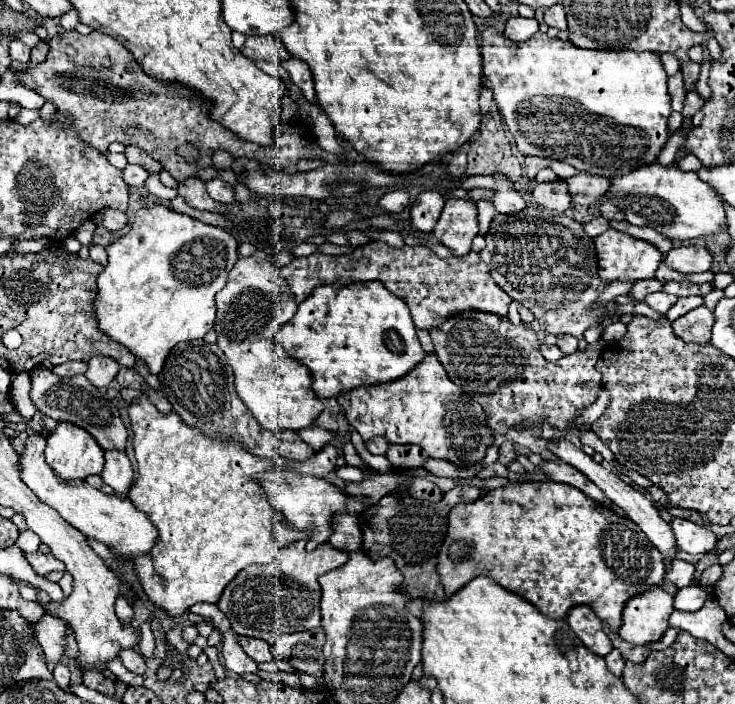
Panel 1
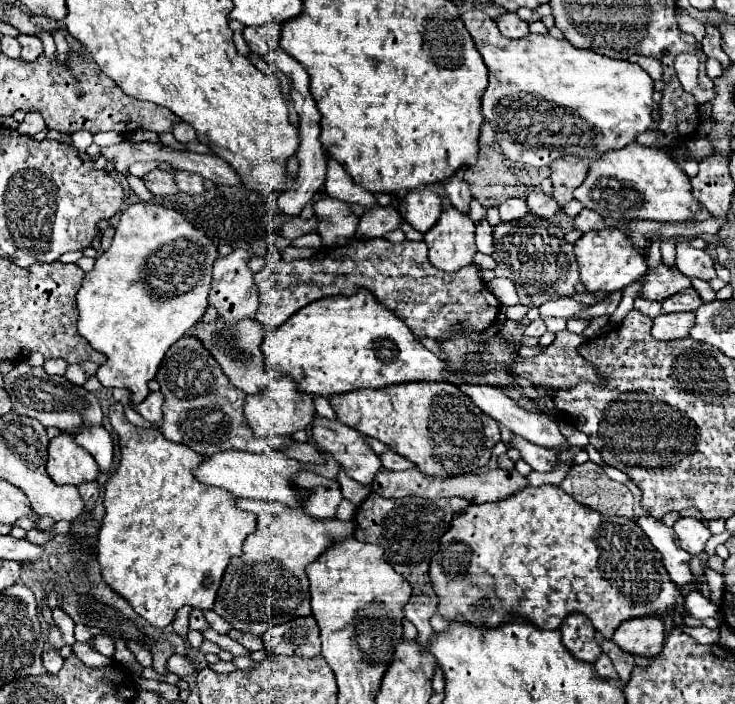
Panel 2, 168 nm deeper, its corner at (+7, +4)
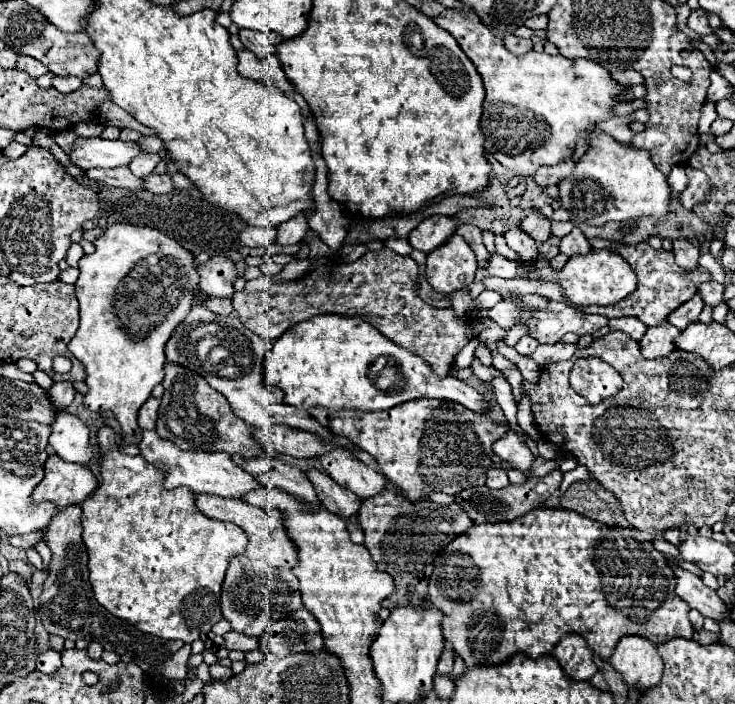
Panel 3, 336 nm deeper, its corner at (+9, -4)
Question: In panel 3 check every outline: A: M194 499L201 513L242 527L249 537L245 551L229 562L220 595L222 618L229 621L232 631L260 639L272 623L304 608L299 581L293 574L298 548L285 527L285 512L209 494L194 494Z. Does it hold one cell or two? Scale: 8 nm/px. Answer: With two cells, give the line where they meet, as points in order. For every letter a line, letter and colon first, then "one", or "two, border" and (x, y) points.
A: one

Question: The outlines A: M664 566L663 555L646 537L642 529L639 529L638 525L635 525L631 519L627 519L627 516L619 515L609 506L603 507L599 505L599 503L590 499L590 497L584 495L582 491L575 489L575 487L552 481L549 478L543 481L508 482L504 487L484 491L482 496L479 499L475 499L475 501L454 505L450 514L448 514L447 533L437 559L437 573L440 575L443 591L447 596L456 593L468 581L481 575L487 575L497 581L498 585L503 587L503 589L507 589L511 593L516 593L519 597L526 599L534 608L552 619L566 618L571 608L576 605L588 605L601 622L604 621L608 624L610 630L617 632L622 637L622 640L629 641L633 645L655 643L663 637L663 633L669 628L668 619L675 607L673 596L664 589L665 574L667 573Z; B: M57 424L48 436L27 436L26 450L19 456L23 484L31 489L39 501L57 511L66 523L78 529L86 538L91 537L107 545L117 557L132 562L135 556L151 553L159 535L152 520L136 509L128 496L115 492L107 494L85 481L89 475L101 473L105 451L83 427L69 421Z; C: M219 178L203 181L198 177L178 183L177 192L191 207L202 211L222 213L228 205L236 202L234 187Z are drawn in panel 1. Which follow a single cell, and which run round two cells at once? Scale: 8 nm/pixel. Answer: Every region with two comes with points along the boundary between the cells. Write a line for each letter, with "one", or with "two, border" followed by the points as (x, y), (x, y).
A: two, border (663, 584), (653, 584), (625, 603), (617, 631)
B: two, border (46, 436), (44, 446), (45, 462), (63, 479), (82, 478), (84, 480)
C: two, border (205, 181), (204, 184), (207, 192), (215, 200), (227, 205)

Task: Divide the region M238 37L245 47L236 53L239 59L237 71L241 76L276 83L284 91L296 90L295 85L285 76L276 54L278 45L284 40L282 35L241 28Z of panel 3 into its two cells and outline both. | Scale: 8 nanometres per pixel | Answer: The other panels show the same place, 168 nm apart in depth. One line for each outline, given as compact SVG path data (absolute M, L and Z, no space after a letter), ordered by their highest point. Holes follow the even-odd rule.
M242 28L239 30L238 37L243 42L245 49L260 58L276 54L278 45L281 40L284 40L282 35L278 35L275 32L262 32Z
M243 49L236 54L239 59L237 71L239 71L241 76L263 82L276 83L284 91L296 90L295 85L285 76L283 67L281 67L281 61L278 59L278 54L260 58L256 57L248 49Z

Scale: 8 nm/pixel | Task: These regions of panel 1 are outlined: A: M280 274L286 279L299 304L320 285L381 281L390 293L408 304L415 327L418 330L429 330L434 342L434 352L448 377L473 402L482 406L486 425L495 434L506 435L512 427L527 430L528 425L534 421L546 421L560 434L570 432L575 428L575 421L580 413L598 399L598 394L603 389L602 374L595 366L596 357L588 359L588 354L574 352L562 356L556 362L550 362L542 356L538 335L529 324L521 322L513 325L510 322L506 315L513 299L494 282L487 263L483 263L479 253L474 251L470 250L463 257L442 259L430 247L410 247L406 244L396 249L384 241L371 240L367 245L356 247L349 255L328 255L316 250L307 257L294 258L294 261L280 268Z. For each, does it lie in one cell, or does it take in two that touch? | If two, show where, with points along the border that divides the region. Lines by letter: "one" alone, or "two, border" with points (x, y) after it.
A: two, border (505, 316), (476, 308), (468, 308), (448, 316), (440, 324), (433, 326), (429, 330)

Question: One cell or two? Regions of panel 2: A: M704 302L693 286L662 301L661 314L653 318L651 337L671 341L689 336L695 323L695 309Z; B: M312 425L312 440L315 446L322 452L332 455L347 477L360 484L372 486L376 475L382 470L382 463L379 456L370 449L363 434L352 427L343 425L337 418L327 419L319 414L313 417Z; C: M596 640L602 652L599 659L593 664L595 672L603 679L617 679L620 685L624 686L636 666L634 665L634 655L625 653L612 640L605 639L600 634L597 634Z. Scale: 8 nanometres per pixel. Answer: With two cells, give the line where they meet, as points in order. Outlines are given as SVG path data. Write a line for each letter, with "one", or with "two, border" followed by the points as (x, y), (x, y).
A: two, border (693, 312), (674, 311), (661, 314)
B: one
C: two, border (602, 652), (611, 661), (617, 678)

